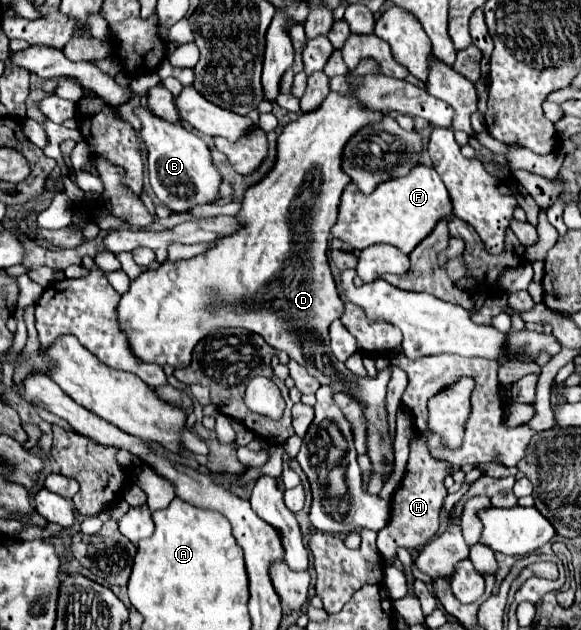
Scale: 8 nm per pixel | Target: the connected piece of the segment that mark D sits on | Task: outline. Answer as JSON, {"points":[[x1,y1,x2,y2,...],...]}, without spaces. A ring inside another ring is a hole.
{"points":[[330,92,322,106,314,112,300,114,298,120,290,122,282,134,278,136,278,160,272,172,256,186,248,188,242,200,242,210,238,218,242,218,244,228,232,236,218,238,216,248,206,254,198,254,190,260,166,260,156,270,148,270,140,274,130,290,122,296,118,304,120,326,126,332,134,354,144,362,154,364,170,364,174,368,186,368,190,364,190,356,194,346,210,332,218,328,246,328,250,332,260,334,272,348,284,350,292,360,308,370,310,376,318,378,320,384,330,386,334,392,348,392,350,396,366,402,366,420,368,420,368,456,374,464,372,478,368,484,370,494,378,494,384,486,384,474,394,464,394,450,390,446,384,398,386,384,390,380,390,370,378,372,376,378,356,378,350,374,332,352,330,352,330,336,328,328,334,320,338,320,344,312,344,302,336,290,334,276,328,264,328,238,330,228,336,224,340,196,350,182,350,178,342,172,342,148,346,140,358,128,380,120,380,112,370,112,362,108,354,98,340,96]]}

